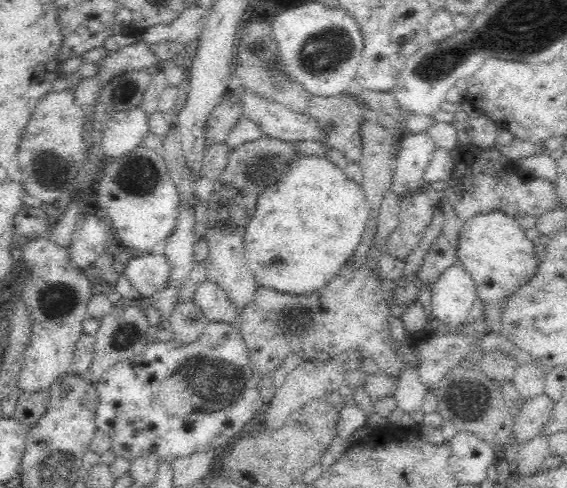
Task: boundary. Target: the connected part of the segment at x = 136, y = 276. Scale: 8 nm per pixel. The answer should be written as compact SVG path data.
M146 254L146 256L138 256L137 258L132 257L131 260L128 260L124 271L127 279L141 297L150 297L152 294L156 294L158 290L164 290L171 278L171 267L164 255Z

